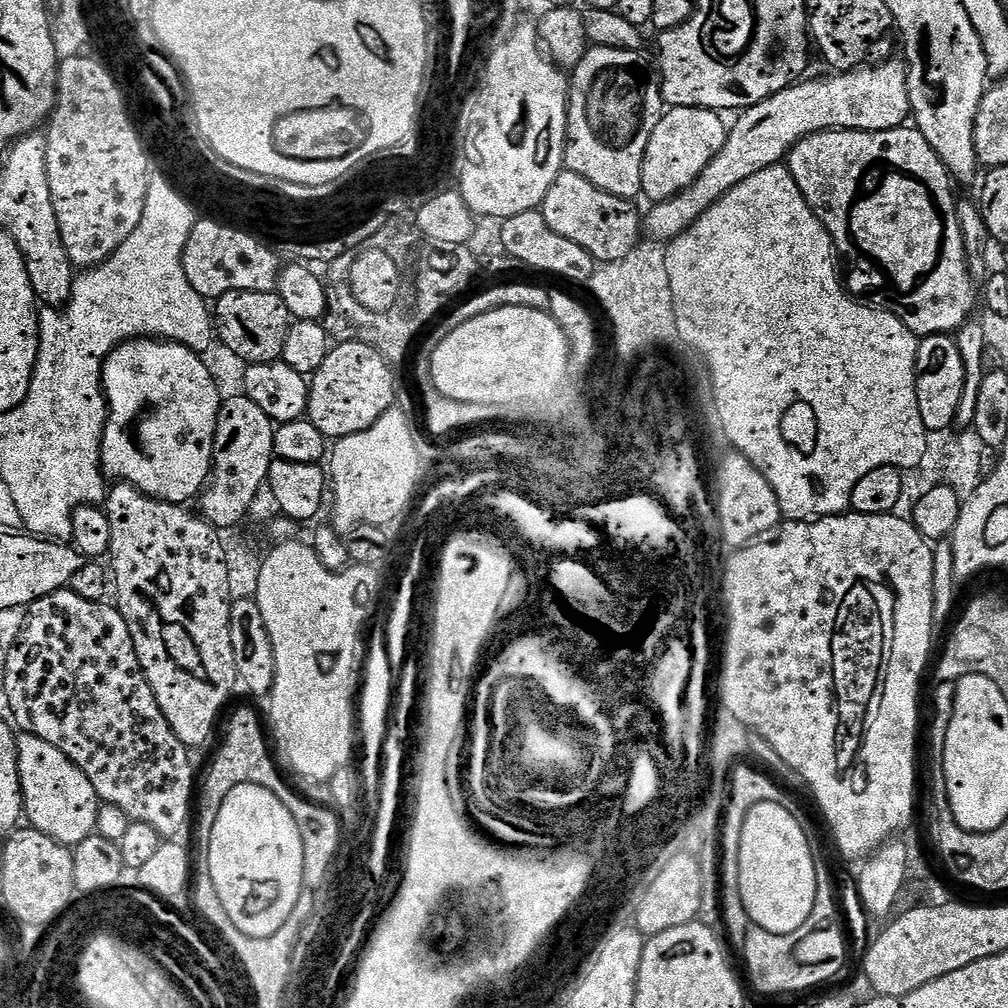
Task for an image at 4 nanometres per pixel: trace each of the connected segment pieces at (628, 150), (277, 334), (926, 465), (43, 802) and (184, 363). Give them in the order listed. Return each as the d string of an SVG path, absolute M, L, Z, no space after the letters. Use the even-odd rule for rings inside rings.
M589 47L585 56L570 72L568 89L568 141L564 151L564 167L569 172L586 178L598 190L614 194L623 200L635 201L641 195L642 162L650 134L658 126L666 111L664 97L660 94L660 82L644 65L640 52L627 52L617 48Z
M277 291L231 292L214 304L214 332L219 343L221 340L245 365L281 359L293 323L290 310L286 310L286 302L282 302Z
M968 428L960 432L962 433L948 439L945 443L942 443L941 435L933 435L921 458L919 455L916 466L901 471L902 491L891 515L903 520L911 519L913 508L918 504L919 499L928 494L937 483L949 484L966 496L971 495L978 488L980 481L983 480L980 467L984 443L973 429Z
M20 732L16 736L16 757L20 771L20 789L24 795L24 816L31 827L57 840L59 844L75 846L96 831L96 819L102 801L90 786L90 778L50 742Z
M137 338L120 344L104 360L104 396L108 400L108 421L102 434L100 467L112 482L132 484L142 494L171 504L187 505L204 491L212 475L220 388L204 365L205 357L173 340Z

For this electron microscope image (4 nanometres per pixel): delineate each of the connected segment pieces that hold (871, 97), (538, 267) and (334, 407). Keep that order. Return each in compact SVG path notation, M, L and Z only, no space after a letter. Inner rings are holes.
M899 59L877 68L865 66L851 72L828 74L825 80L797 82L791 88L783 88L778 94L743 109L736 125L728 128L728 137L718 154L702 170L702 174L686 190L674 198L651 205L642 224L653 241L677 240L685 230L718 198L722 198L738 182L746 182L750 174L781 163L793 146L802 138L815 132L830 132L852 128L856 132L881 132L899 128L909 119L908 73ZM805 83L805 84L804 84ZM905 119L905 120L904 120Z
M543 211L514 214L504 221L502 239L505 256L509 261L525 264L536 272L549 272L552 276L561 276L564 280L573 280L576 284L587 285L592 279L598 261L586 254L578 242L570 242L570 238L562 238L562 234L554 234L550 225L546 223Z
M357 340L337 343L329 351L326 362L310 377L306 419L332 442L370 430L370 426L397 403L396 376L392 372L395 372L393 365L368 344Z

